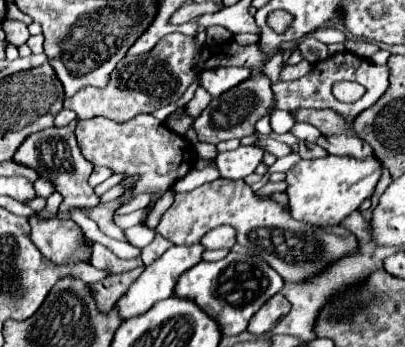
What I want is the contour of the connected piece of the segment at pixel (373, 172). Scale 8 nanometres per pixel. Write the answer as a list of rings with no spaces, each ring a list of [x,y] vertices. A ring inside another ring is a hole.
[[[328,155],[322,159],[298,161],[286,173],[286,195],[290,199],[290,215],[298,221],[310,223],[314,227],[334,227],[340,225],[350,213],[354,213],[360,203],[374,193],[380,179],[380,163],[372,159],[346,159]]]

